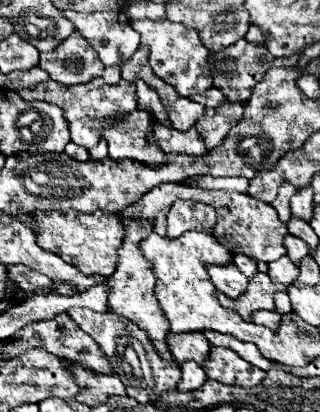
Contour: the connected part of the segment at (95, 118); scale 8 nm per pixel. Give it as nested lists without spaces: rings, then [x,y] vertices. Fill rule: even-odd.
[[[97,77],[85,85],[67,85],[67,87],[59,85],[53,79],[47,79],[47,81],[39,83],[39,87],[19,91],[19,95],[29,101],[47,101],[47,103],[61,107],[65,111],[65,119],[69,123],[71,141],[85,149],[91,149],[99,143],[105,125],[113,125],[113,123],[117,123],[117,117],[125,117],[125,113],[133,113],[137,109],[135,85],[125,79],[121,79],[115,85],[107,85],[103,79]]]

